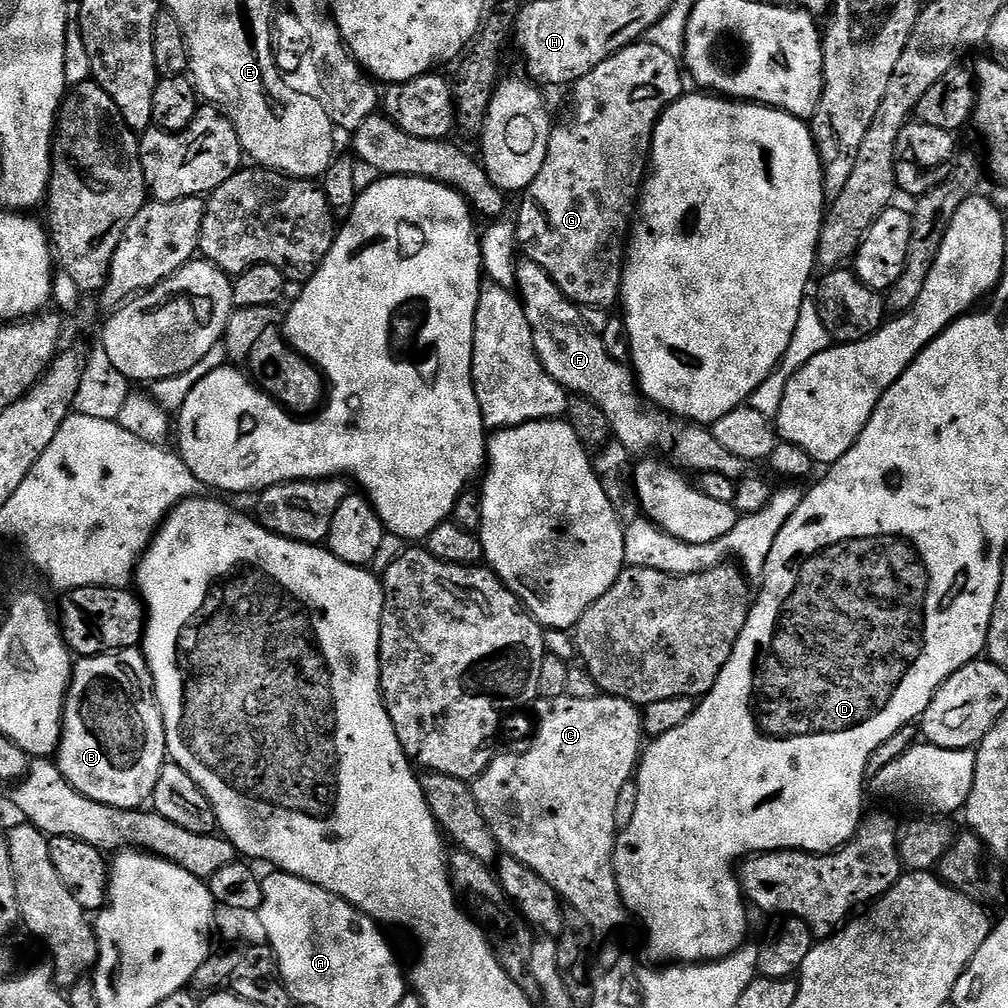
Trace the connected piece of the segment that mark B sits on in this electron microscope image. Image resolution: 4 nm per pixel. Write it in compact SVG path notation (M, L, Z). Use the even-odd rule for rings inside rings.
M139 647L124 648L120 652L101 652L98 656L77 659L72 665L68 697L64 699L64 725L58 749L58 763L66 782L94 802L102 802L111 808L140 810L151 801L167 756L156 687L143 651Z

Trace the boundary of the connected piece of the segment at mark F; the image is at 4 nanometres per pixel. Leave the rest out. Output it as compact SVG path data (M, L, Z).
M524 258L517 263L515 291L526 310L534 350L546 374L562 385L565 392L584 397L598 406L609 422L611 435L622 442L633 457L644 458L649 454L672 452L671 463L689 473L722 474L735 482L749 475L749 461L738 458L738 454L730 454L730 450L726 450L726 446L714 438L711 427L681 420L644 399L633 369L628 364L619 364L610 358L610 354L606 354L606 344L600 335L586 326L580 308L573 300L568 300L562 290L558 290L550 274L546 274L538 262Z

